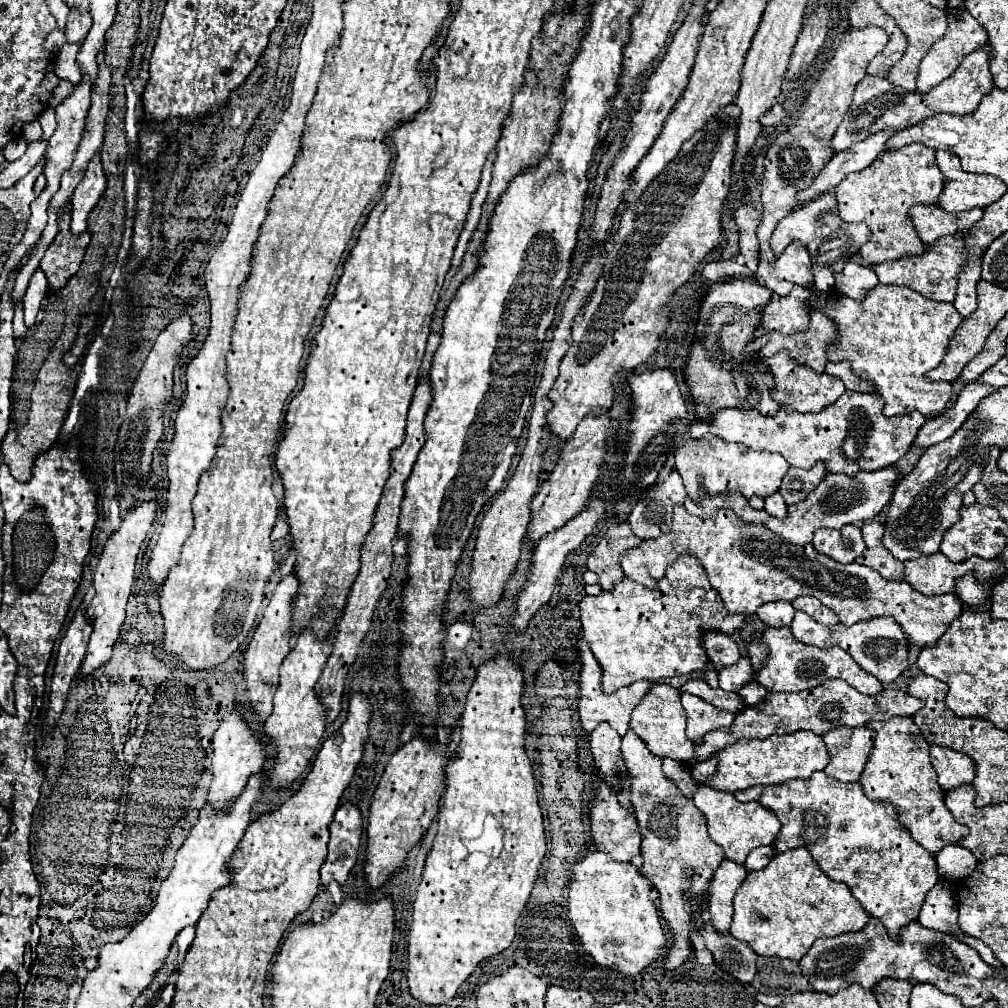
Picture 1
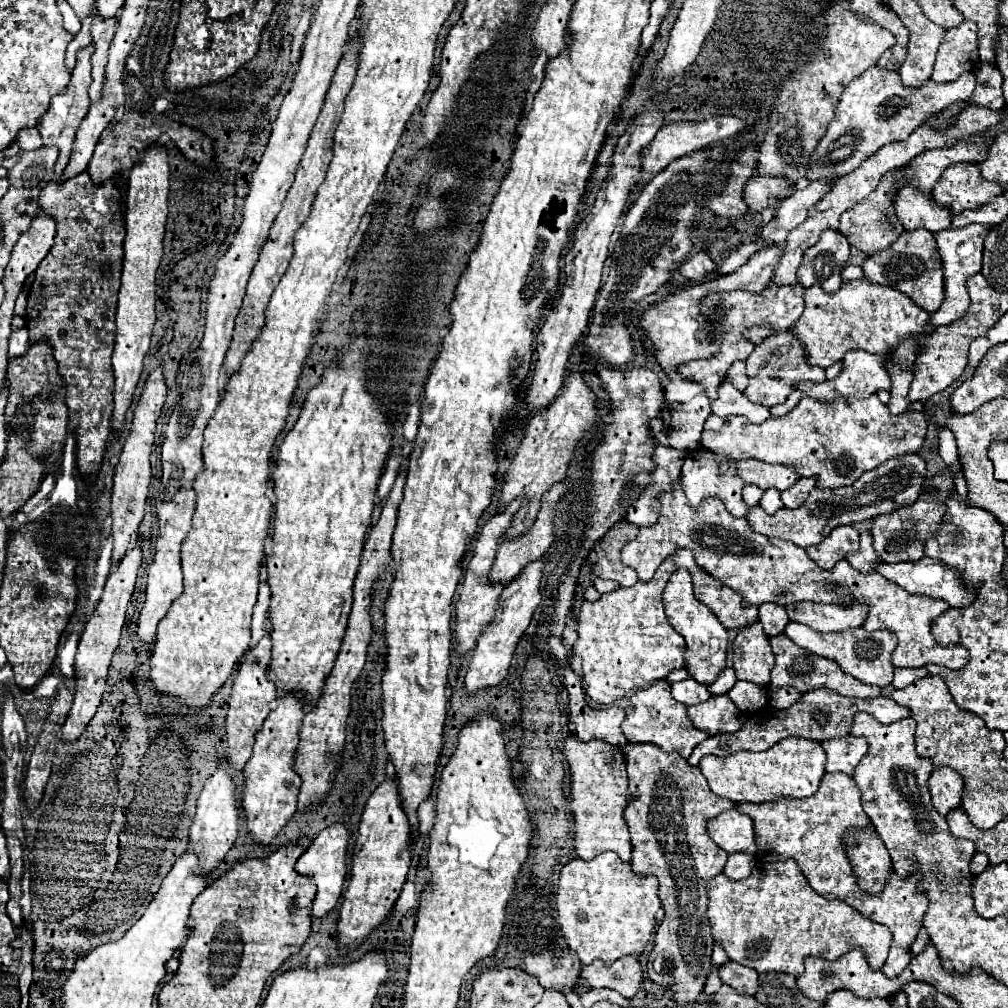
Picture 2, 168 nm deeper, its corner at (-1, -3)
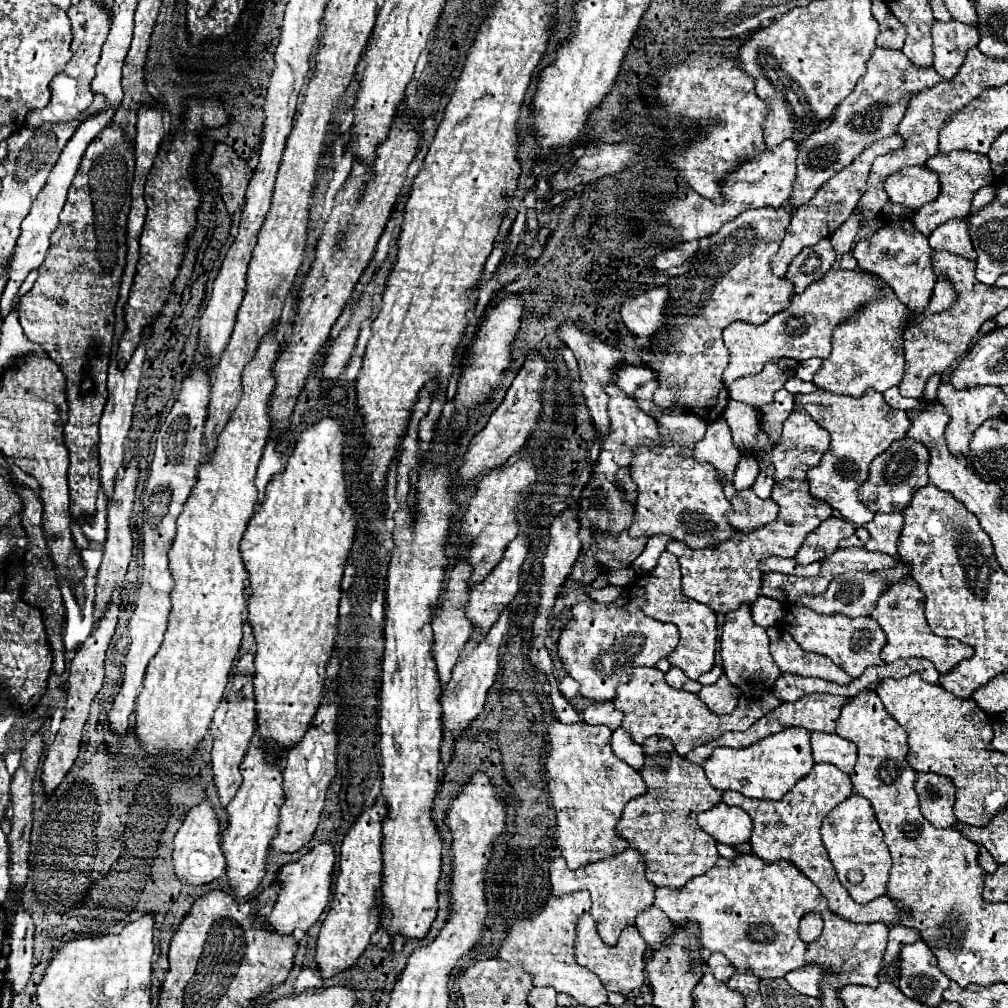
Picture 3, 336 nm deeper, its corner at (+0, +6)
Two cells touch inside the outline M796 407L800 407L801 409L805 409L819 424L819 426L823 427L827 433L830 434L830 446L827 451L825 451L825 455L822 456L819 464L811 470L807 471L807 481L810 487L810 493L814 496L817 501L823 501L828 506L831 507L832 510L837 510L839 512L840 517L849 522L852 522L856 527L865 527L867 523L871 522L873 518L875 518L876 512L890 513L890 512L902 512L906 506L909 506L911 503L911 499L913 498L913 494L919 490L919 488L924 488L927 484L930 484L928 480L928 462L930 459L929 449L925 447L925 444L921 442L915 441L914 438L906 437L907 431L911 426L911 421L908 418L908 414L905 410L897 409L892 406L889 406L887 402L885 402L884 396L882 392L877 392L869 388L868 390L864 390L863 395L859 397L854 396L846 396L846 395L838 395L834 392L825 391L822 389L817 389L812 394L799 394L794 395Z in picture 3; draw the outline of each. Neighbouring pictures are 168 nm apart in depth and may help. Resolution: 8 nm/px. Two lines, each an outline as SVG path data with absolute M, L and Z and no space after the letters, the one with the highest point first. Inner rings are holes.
M872 388L864 390L863 395L859 397L838 395L834 392L817 389L812 394L794 395L794 398L796 407L805 409L812 416L813 420L830 434L829 449L825 451L825 455L822 456L819 464L807 471L807 481L811 495L817 501L823 501L828 504L832 510L837 510L840 517L852 522L856 527L865 527L867 523L875 518L875 513L863 505L858 490L861 488L862 483L867 481L873 460L883 454L891 443L906 437L907 431L911 426L907 412L889 406L885 402L882 392L877 392L872 390Z
M905 437L891 443L883 454L873 460L867 481L864 481L858 490L861 502L873 513L902 512L911 503L913 494L919 488L930 484L928 480L929 459L929 449L925 447L925 444L915 441L914 438Z

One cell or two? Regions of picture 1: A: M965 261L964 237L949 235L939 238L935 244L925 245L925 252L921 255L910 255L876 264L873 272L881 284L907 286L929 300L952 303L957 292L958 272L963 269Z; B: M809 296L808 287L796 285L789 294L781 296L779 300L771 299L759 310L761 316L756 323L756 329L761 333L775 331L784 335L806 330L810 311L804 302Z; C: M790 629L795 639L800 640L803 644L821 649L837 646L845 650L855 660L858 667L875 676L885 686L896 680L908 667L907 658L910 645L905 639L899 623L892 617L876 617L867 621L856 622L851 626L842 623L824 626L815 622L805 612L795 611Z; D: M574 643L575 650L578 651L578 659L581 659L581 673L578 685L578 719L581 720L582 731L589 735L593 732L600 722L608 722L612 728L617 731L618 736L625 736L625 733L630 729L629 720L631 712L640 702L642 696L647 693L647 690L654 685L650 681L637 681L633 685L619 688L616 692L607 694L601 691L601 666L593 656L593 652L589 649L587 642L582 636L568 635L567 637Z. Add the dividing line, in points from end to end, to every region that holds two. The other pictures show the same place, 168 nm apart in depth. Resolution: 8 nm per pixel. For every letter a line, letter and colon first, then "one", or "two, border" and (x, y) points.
A: one
B: one
C: one
D: one

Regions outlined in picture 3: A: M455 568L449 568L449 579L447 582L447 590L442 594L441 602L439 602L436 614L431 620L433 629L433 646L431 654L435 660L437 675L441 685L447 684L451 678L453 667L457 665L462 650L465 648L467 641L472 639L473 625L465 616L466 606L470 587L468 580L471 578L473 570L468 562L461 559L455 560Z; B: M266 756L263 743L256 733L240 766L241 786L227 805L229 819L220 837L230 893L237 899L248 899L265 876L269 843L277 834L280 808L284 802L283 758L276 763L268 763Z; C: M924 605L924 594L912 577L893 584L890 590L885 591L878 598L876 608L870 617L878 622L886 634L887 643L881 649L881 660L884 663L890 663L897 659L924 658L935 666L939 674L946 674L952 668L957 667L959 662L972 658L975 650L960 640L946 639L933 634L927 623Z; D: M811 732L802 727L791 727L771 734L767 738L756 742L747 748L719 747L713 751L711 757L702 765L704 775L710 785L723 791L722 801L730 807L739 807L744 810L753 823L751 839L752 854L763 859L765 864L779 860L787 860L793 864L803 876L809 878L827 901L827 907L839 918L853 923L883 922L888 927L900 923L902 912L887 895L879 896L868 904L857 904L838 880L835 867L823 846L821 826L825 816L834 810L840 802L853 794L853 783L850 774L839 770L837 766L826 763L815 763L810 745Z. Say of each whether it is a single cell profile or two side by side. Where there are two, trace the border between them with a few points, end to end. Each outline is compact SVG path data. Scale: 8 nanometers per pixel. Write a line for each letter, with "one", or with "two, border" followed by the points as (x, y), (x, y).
A: one
B: one
C: one
D: two, border (815, 763), (804, 776), (775, 800), (747, 797), (732, 789), (723, 791)

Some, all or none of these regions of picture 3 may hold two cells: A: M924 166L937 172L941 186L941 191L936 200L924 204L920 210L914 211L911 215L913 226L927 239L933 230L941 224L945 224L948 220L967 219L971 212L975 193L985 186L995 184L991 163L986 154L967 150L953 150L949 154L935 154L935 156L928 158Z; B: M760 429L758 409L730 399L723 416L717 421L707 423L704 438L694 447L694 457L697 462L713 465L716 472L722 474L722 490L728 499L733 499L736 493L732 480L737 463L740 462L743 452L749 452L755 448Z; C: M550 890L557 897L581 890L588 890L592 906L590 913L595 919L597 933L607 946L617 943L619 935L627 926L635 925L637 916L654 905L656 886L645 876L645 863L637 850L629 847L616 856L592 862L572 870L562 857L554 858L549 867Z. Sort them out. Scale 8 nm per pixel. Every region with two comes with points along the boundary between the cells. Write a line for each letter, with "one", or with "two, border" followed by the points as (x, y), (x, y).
A: one
B: two, border (722, 416), (728, 425), (732, 441), (742, 452)
C: one

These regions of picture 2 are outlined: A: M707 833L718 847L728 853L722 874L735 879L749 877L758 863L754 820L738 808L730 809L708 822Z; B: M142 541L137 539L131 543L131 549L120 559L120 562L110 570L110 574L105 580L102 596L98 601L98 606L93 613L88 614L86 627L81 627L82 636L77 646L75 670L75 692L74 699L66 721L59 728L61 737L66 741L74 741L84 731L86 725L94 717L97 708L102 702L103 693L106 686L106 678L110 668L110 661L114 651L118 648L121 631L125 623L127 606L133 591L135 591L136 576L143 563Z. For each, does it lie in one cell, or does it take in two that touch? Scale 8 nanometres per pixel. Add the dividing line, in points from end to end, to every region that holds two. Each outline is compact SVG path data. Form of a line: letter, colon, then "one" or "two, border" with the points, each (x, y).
A: two, border (728, 854), (732, 852), (745, 852), (755, 856)
B: one

